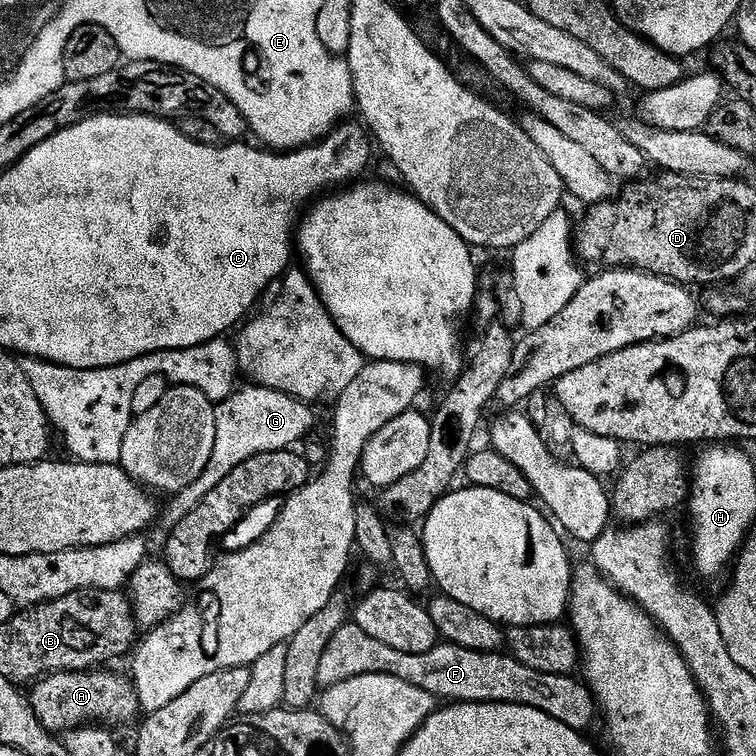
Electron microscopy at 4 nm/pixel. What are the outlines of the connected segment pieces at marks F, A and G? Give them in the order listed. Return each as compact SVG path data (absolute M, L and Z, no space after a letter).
M349 622L330 638L326 654L322 654L322 663L318 669L318 682L321 689L330 688L338 682L358 678L366 674L386 674L426 690L440 702L459 702L461 704L521 704L534 706L550 718L558 718L576 732L587 733L588 727L598 720L598 705L587 683L581 682L575 675L542 674L522 666L511 654L497 652L479 652L447 642L437 643L426 654L406 654L370 638L354 622Z
M89 670L86 672L53 672L37 681L30 692L30 703L33 714L42 722L47 732L67 734L85 726L113 726L112 724L128 724L136 715L141 715L140 699L136 693L136 685L127 675L115 676L108 670Z
M255 386L244 387L233 392L230 398L216 404L214 454L202 478L198 478L196 484L191 484L185 492L179 493L173 499L176 501L168 512L170 521L177 522L186 518L190 510L198 507L215 490L218 482L225 480L231 472L238 470L238 466L242 466L250 458L258 454L287 452L295 449L297 445L307 441L313 435L312 427L316 424L316 416L312 413L311 403L298 400L295 396L287 396L286 393L278 390Z

